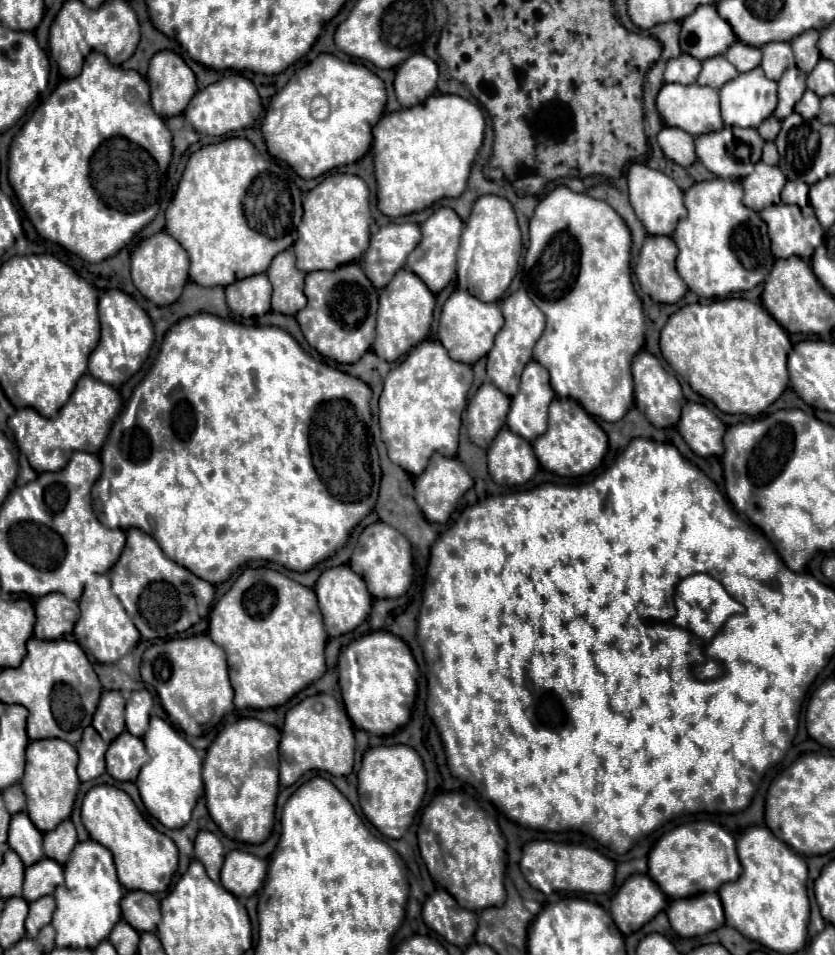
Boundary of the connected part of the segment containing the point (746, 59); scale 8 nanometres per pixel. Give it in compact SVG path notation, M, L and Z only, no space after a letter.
M735 41L725 51L725 57L727 57L727 61L739 73L747 73L747 71L753 71L755 67L759 67L759 63L761 63L761 49L753 49L751 45L745 45L741 41Z

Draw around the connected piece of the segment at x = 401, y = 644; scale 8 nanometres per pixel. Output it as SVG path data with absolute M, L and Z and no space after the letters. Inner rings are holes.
M371 631L349 643L337 663L339 687L353 725L373 733L391 735L405 726L417 696L417 663L403 639L389 631Z

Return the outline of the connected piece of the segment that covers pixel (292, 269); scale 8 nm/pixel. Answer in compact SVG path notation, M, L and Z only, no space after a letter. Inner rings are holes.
M291 249L281 251L273 259L273 263L267 269L267 277L273 285L273 301L271 301L273 311L295 315L307 305L303 293L305 275L295 267L295 253Z

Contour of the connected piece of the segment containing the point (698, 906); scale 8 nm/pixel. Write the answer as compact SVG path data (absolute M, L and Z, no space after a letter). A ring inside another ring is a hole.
M701 893L697 897L675 899L665 913L671 921L673 931L681 937L705 935L725 923L717 893Z

